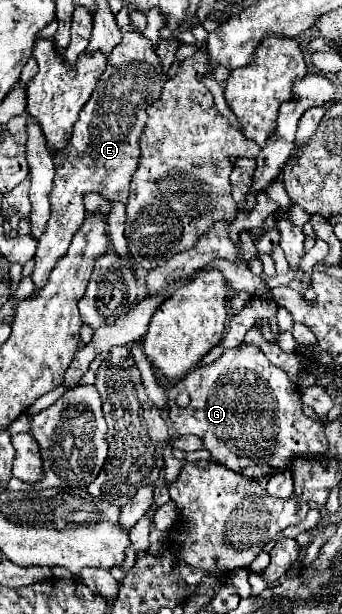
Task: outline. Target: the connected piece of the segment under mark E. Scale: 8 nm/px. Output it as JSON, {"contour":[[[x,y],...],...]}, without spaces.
{"contour":[[[125,32],[123,40],[109,54],[107,68],[73,126],[71,140],[61,152],[53,154],[55,182],[49,194],[51,216],[37,242],[33,270],[35,288],[47,282],[55,262],[67,252],[73,234],[83,224],[85,192],[97,192],[109,202],[127,202],[129,184],[139,164],[139,138],[143,124],[147,124],[147,108],[159,98],[165,82],[167,72],[159,66],[159,56],[151,40],[141,32]]]}

